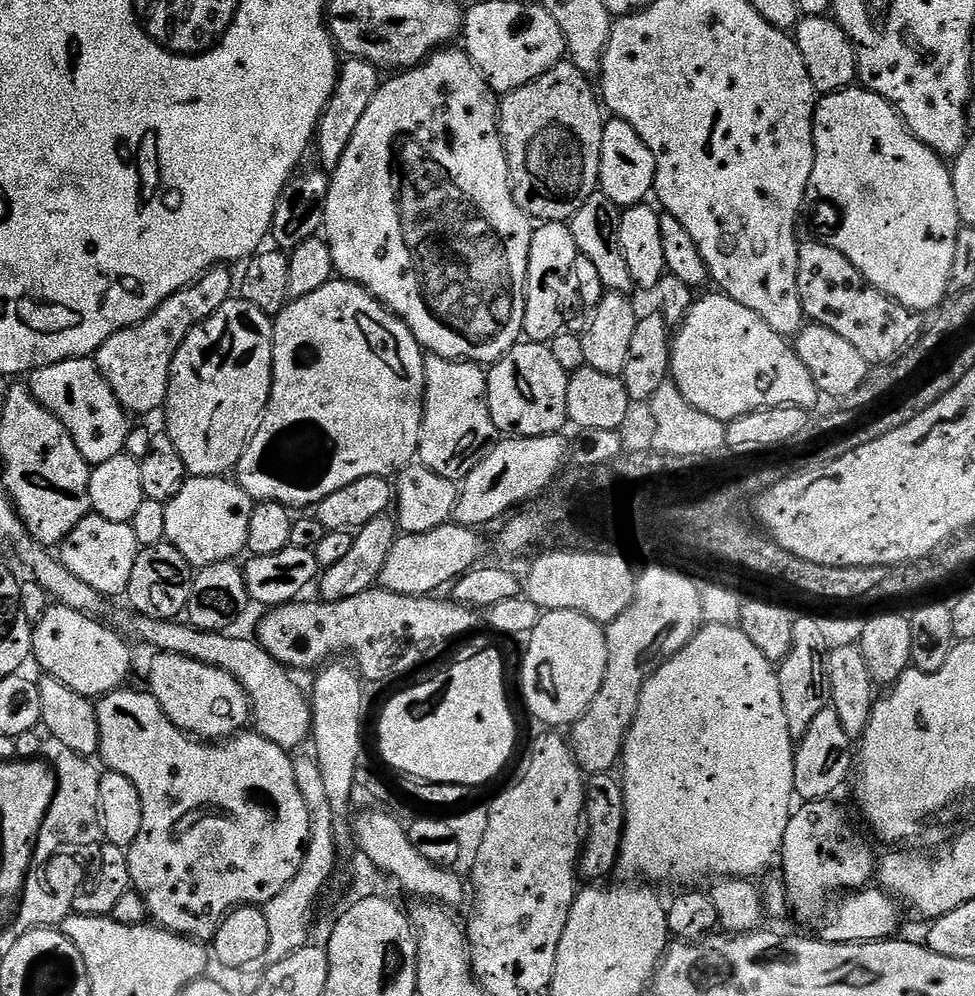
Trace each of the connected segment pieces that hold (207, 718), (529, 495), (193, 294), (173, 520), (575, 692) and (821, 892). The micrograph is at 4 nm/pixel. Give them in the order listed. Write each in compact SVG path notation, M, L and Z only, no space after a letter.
M160 650L155 655L148 668L147 687L174 726L193 737L220 742L237 735L247 725L244 723L249 723L248 695L231 672L215 668L213 664L203 664L180 652Z
M563 435L504 438L459 485L452 520L464 528L479 529L491 519L509 513L539 496L565 467L566 440Z
M217 266L204 273L199 280L166 298L142 322L116 329L116 333L106 338L104 345L95 352L98 370L114 390L125 412L156 412L165 407L170 370L182 342L194 326L210 318L210 314L233 295L234 276L232 280L228 272L231 271L227 267Z
M193 476L185 479L182 490L172 500L164 505L166 510L166 534L164 540L173 544L193 569L199 570L217 564L223 560L235 561L236 555L242 553L248 547L248 535L250 534L250 514L254 507L254 501L239 483L228 481L224 476Z
M549 612L540 617L538 626L527 637L528 649L524 652L522 668L522 688L524 700L533 716L544 726L571 726L586 714L590 702L598 694L606 678L608 665L608 638L605 629L582 612Z
M831 799L809 800L793 811L780 847L778 864L784 867L782 883L787 899L800 900L804 908L820 908L831 892L859 890L873 879L878 856L872 853L852 820Z

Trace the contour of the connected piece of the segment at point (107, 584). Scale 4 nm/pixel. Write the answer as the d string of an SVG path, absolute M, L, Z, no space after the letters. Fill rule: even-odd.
M90 514L70 530L70 534L59 545L58 559L64 563L66 570L74 574L86 586L94 589L99 596L123 597L130 586L130 574L134 574L134 562L138 558L141 545L134 538L131 524L110 522L110 518Z

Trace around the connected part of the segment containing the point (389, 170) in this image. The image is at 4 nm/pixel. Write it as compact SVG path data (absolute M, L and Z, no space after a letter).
M437 50L428 57L422 64L417 64L415 68L401 71L393 80L385 79L381 83L378 94L374 94L374 102L370 102L366 114L362 114L362 119L358 122L358 130L354 130L354 138L350 138L350 146L346 146L346 154L342 154L342 162L338 162L335 172L331 173L328 186L328 197L324 203L324 227L322 229L323 239L328 241L328 249L332 255L332 266L337 277L350 280L354 284L365 288L371 296L375 296L380 303L386 305L396 316L402 317L406 326L414 334L414 338L420 343L420 347L425 353L441 356L447 360L470 360L474 364L481 366L491 366L497 360L501 360L506 353L513 348L521 339L524 331L524 287L528 277L528 255L530 254L530 242L534 231L534 221L518 206L518 202L512 193L512 176L508 172L508 155L504 149L504 137L500 134L500 109L498 107L497 93L484 80L479 70L476 69L472 59L468 57L467 51L448 52L452 50Z

